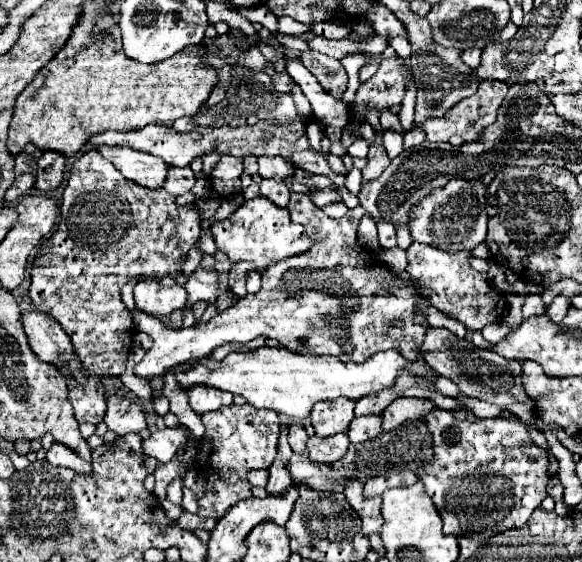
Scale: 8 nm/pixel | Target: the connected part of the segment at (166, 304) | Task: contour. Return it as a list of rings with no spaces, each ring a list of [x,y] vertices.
[[[142,279],[134,285],[136,305],[150,315],[170,315],[186,307],[186,289],[180,285],[164,287],[156,279]]]

